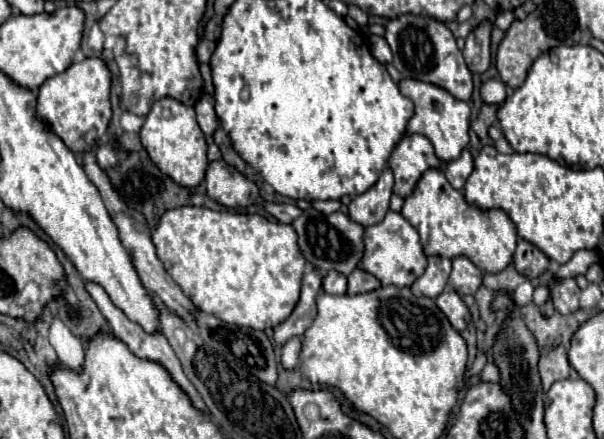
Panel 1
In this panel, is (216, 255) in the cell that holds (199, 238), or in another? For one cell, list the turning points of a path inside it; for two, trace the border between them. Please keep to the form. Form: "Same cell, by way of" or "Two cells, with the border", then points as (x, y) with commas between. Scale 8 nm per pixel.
Same cell, by way of (212, 261)

